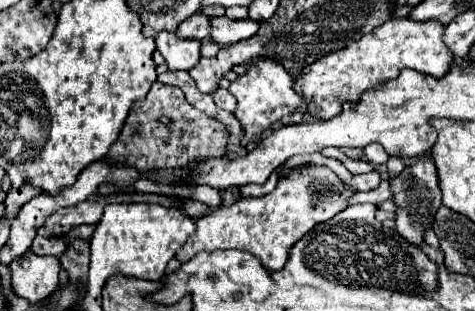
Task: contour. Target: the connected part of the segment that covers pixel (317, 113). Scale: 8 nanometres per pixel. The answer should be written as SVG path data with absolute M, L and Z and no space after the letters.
M391 17L371 33L353 41L349 47L325 55L303 69L295 79L295 91L305 97L307 109L313 117L331 119L341 113L341 105L345 103L345 99L353 103L353 99L357 99L361 91L379 87L389 79L397 79L397 75L405 67L433 77L443 77L445 71L449 71L449 67L453 65L453 53L449 47L445 47L443 33L445 27L433 19L417 23L409 17Z

